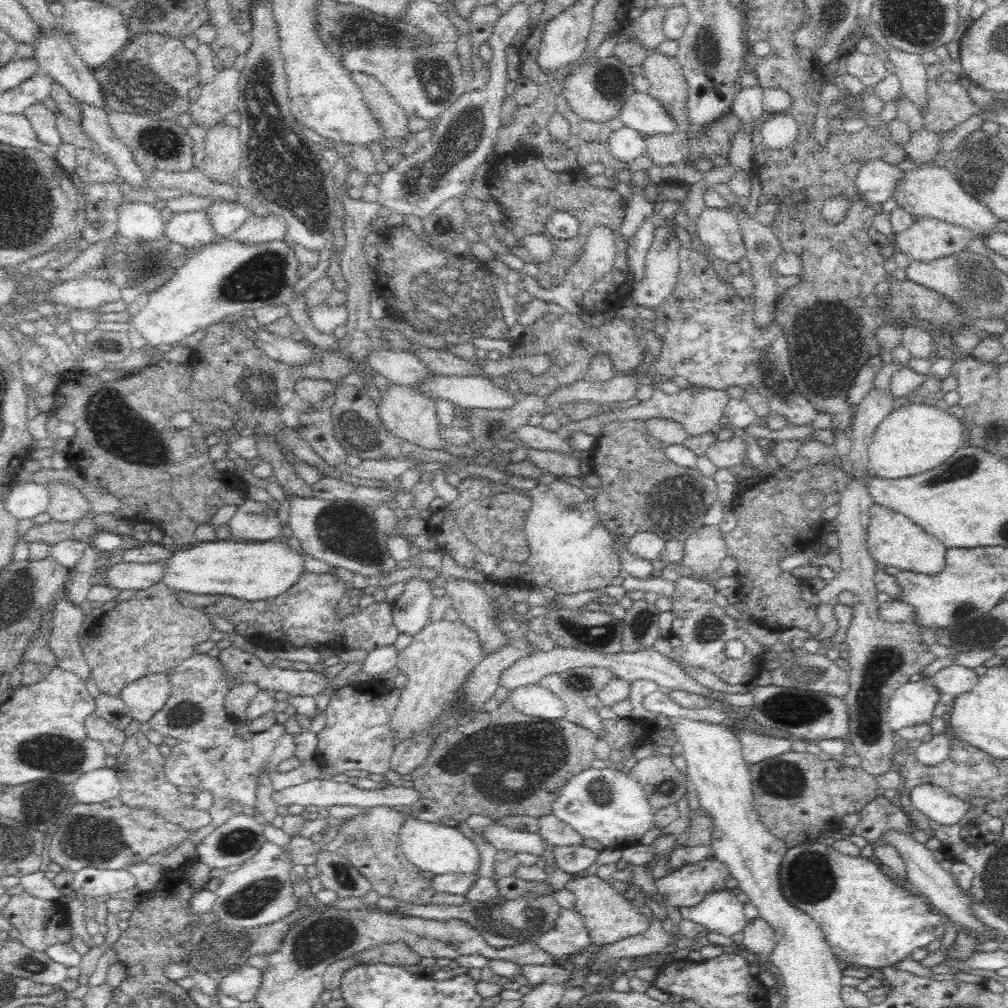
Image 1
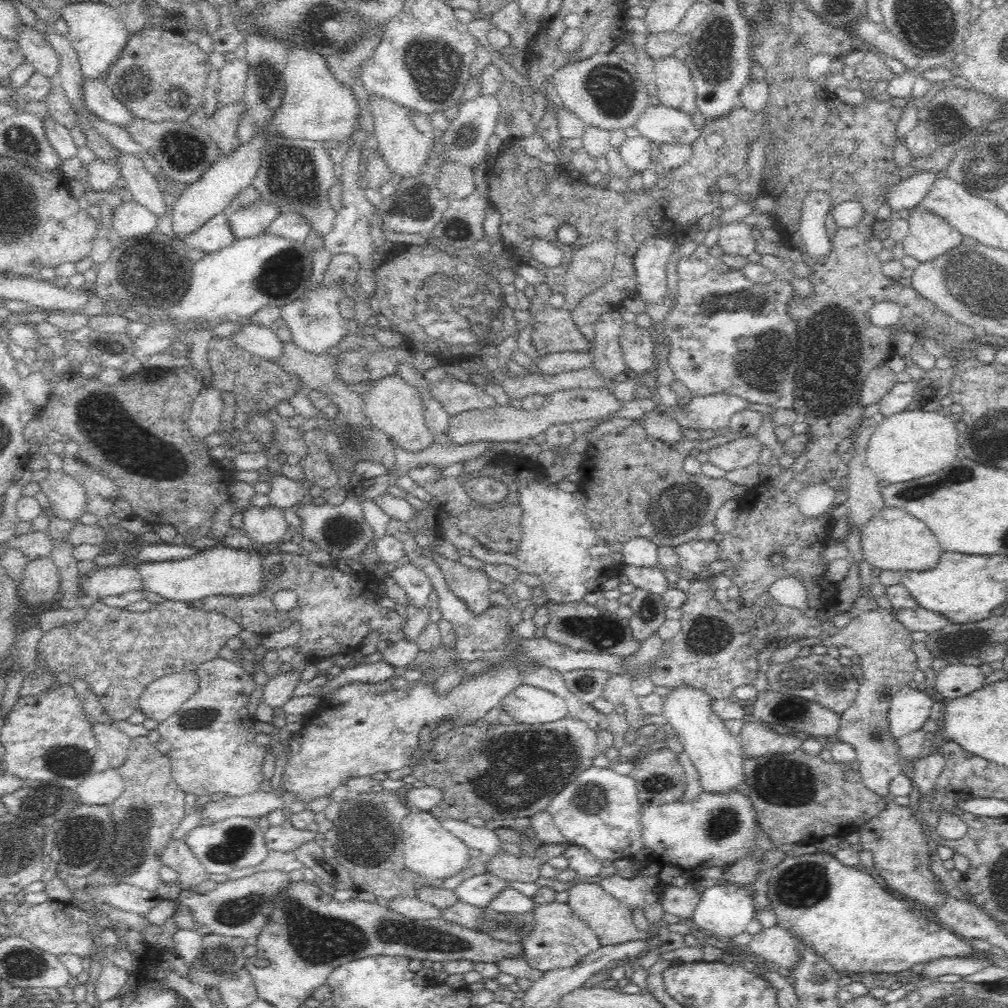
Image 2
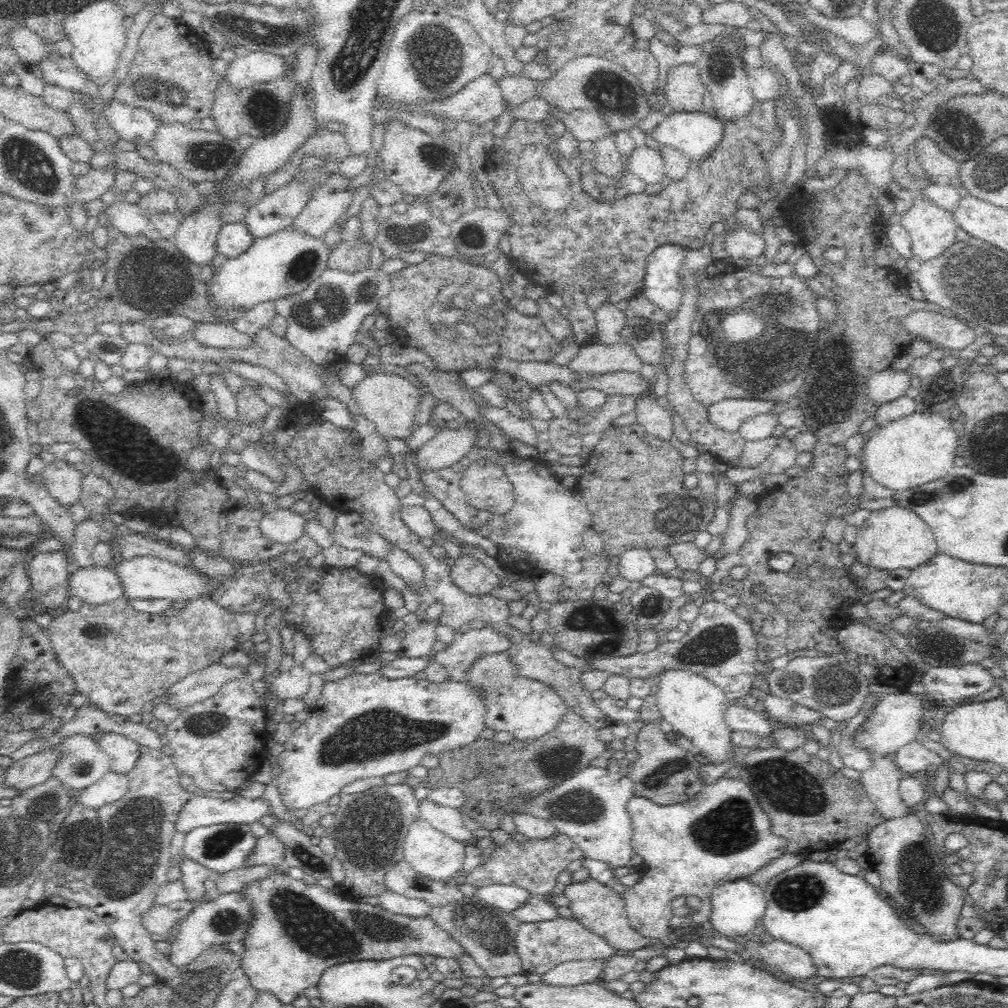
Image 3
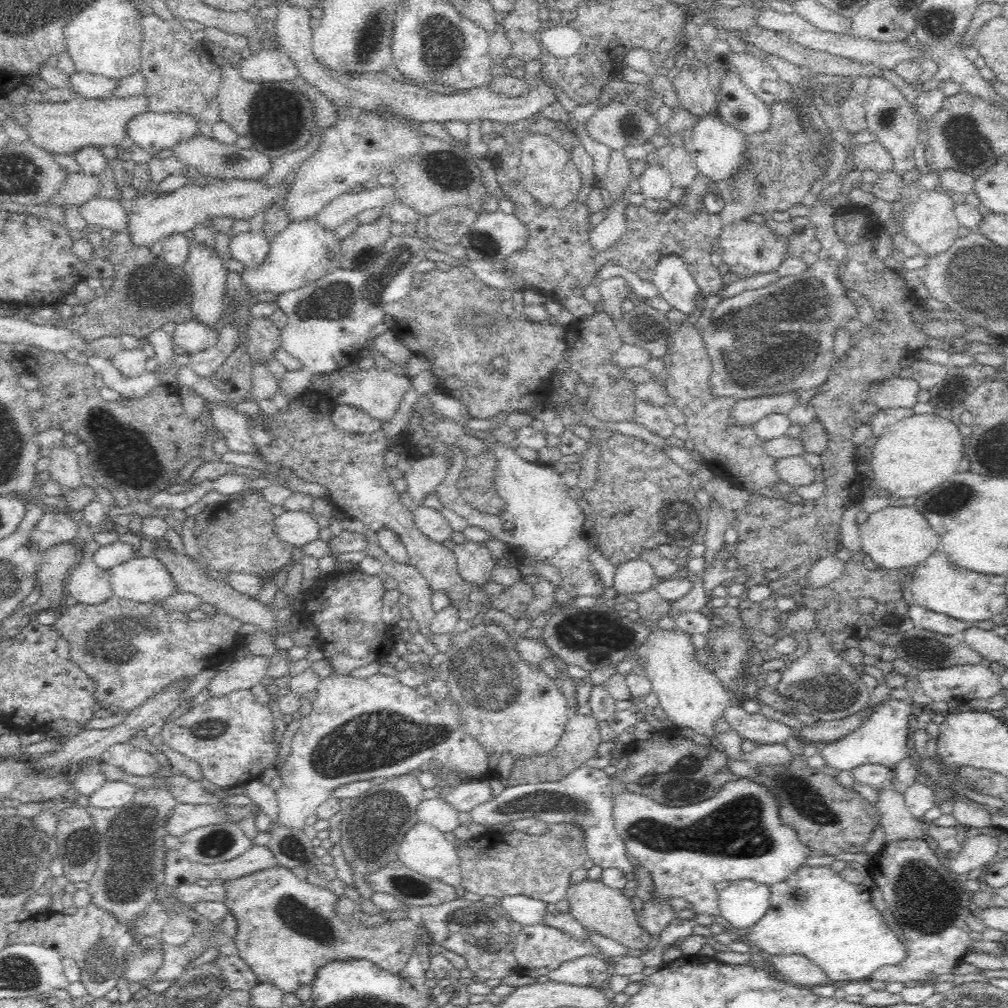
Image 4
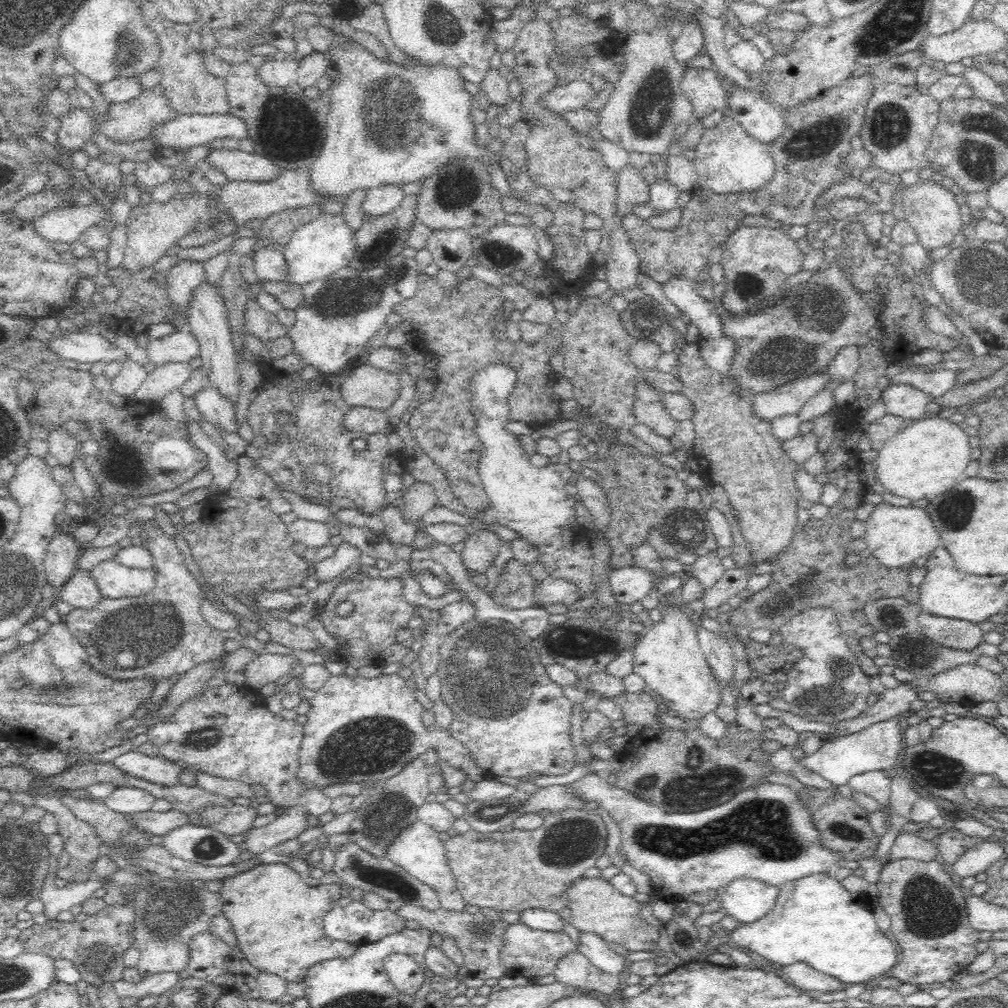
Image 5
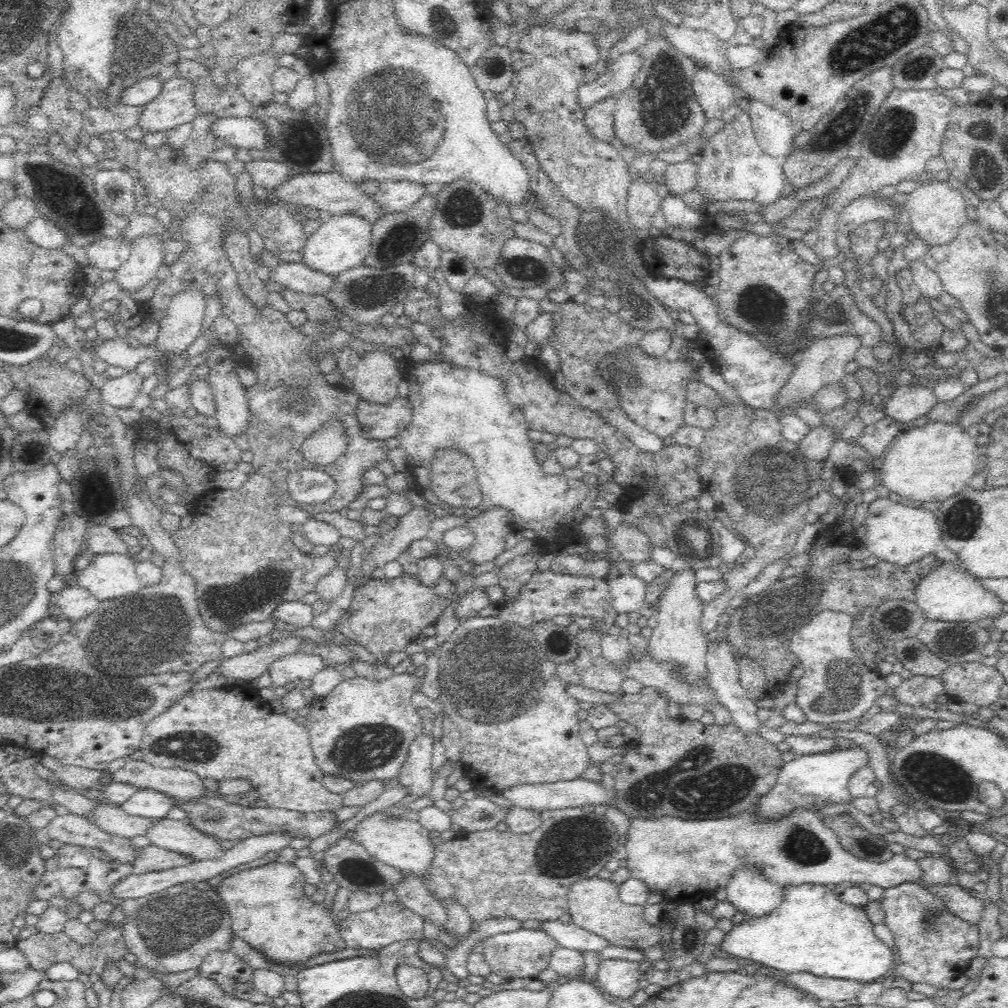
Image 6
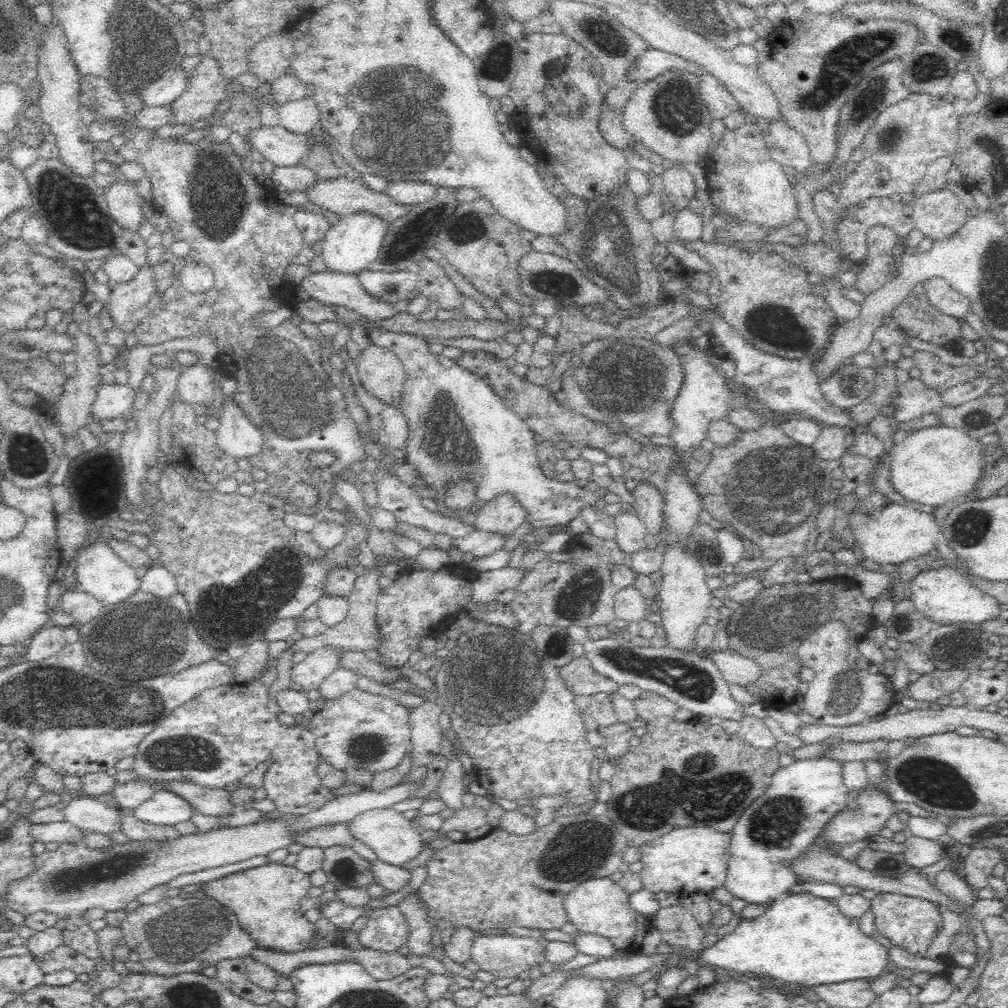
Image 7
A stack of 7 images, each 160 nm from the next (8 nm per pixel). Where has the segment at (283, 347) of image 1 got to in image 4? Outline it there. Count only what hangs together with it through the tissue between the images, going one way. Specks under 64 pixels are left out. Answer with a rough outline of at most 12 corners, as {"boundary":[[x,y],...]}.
{"boundary":[[190,319],[176,325],[171,339],[178,353],[214,346],[217,334]]}

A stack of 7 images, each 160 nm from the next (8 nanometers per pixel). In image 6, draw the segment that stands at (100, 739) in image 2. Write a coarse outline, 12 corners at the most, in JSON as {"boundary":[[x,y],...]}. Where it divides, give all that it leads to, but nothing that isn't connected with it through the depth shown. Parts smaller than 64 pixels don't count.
{"boundary":[[128,760],[109,778],[179,804],[209,791],[194,772]]}

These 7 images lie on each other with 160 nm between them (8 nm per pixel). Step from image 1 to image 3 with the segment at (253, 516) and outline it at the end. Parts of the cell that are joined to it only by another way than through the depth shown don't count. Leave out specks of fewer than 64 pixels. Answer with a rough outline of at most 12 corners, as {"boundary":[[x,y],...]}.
{"boundary":[[272,507],[261,520],[266,538],[288,545],[304,539],[307,522]]}

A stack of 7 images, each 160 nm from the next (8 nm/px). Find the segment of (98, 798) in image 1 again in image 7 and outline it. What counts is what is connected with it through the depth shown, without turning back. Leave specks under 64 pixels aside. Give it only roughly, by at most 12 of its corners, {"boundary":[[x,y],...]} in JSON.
{"boundary":[[157,790],[133,814],[148,824],[188,822],[197,810],[175,792]]}

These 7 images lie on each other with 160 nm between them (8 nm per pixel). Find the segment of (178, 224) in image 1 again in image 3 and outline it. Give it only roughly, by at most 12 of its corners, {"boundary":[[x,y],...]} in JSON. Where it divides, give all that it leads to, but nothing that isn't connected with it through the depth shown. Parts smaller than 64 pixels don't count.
{"boundary":[[246,223],[223,224],[217,249],[236,258],[255,240]]}

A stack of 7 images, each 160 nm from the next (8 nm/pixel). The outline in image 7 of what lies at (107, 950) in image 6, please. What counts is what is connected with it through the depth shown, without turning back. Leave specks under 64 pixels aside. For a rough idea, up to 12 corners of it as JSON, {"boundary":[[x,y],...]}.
{"boundary":[[67,944],[38,959],[43,976],[60,971],[90,974],[92,959]]}

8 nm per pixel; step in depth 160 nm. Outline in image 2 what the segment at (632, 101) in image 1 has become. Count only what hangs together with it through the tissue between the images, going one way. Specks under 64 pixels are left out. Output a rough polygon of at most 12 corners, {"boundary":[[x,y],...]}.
{"boundary":[[650,104],[635,128],[660,146],[692,147],[704,134],[692,116]]}

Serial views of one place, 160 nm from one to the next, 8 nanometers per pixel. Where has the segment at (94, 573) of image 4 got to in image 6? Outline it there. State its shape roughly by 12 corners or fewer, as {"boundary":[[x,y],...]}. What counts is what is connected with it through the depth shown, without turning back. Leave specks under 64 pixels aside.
{"boundary":[[66,585],[53,601],[72,623],[94,614],[99,601],[90,591]]}

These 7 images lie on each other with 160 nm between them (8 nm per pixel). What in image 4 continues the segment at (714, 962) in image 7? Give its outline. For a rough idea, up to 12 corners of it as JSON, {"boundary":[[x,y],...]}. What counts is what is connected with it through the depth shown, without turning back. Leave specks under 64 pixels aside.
{"boundary":[[831,867],[771,886],[742,938],[800,955],[835,985],[906,956],[870,899]]}

